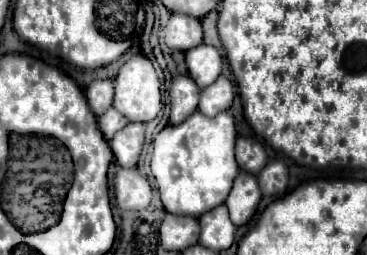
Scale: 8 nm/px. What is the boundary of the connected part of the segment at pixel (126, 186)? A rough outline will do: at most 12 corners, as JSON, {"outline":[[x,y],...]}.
{"outline":[[136,168],[114,178],[116,204],[144,210],[152,188]]}

